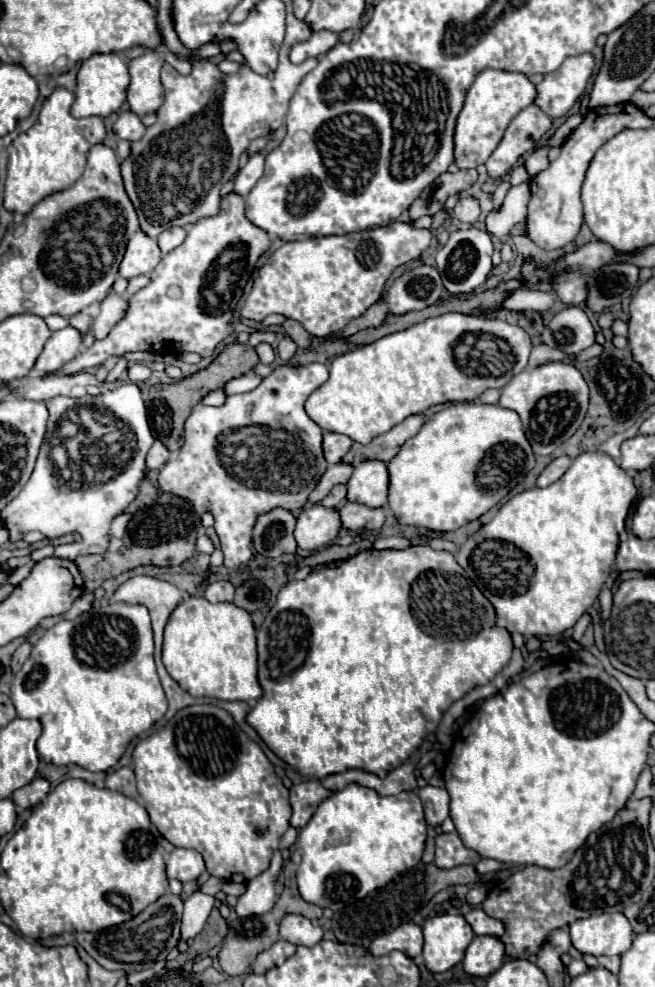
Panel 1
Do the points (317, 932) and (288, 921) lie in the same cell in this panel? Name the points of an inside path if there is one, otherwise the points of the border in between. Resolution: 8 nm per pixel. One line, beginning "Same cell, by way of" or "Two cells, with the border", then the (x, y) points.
Same cell, by way of (313, 936)

